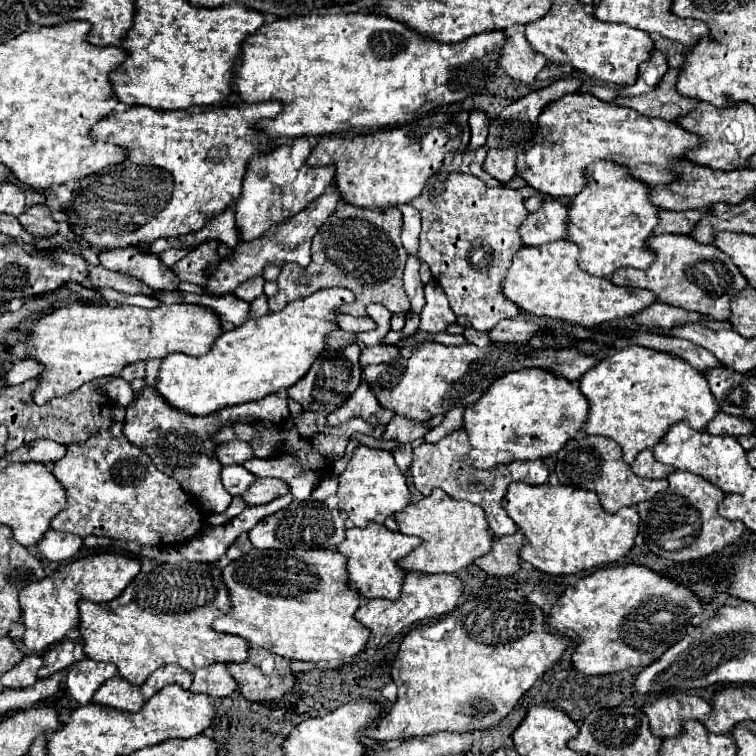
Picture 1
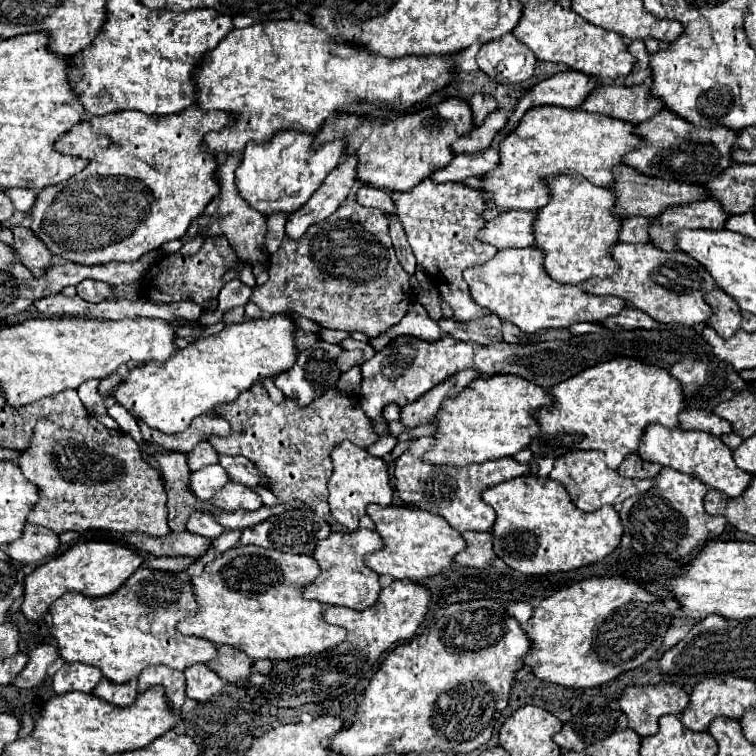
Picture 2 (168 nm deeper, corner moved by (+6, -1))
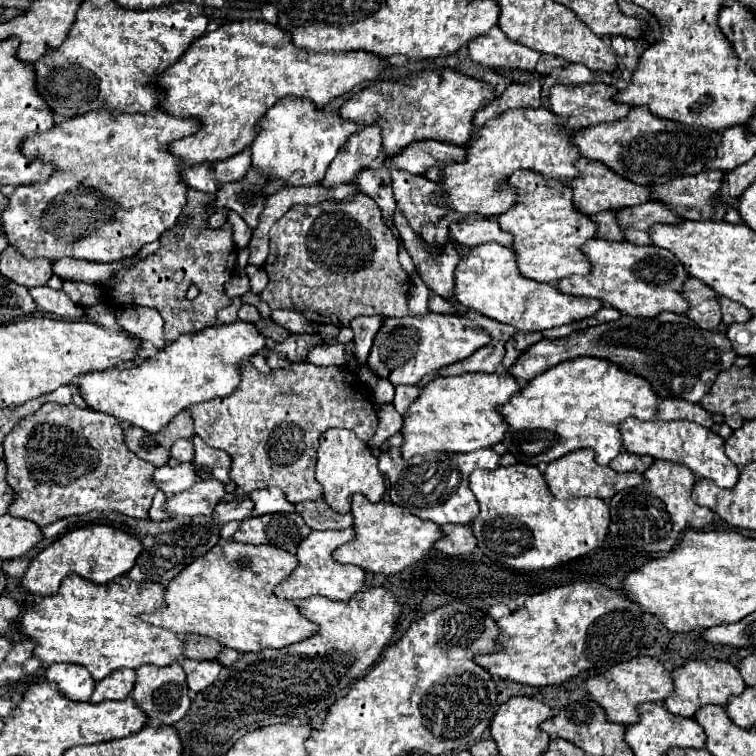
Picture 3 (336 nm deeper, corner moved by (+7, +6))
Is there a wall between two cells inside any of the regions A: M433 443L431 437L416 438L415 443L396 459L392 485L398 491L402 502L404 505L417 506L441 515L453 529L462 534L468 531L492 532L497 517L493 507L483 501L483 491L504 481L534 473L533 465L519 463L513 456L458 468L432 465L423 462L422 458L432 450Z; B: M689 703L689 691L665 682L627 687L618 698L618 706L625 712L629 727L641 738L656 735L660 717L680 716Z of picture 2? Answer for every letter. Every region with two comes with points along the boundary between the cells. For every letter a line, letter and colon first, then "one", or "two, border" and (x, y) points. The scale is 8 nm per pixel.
A: one
B: one

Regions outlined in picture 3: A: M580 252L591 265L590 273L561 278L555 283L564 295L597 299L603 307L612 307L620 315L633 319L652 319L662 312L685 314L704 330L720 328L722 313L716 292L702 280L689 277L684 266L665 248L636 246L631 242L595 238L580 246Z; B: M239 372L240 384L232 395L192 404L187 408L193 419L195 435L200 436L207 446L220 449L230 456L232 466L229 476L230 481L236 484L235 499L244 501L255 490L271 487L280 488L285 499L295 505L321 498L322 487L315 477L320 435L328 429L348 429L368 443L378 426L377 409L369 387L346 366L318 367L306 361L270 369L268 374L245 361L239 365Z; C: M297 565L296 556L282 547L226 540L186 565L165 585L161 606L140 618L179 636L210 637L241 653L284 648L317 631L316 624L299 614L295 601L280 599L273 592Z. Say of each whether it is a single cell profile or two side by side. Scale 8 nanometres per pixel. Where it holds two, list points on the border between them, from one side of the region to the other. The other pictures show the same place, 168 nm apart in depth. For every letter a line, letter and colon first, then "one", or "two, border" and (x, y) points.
A: two, border (688, 276), (679, 290), (679, 293), (688, 305), (685, 313)
B: one
C: one

